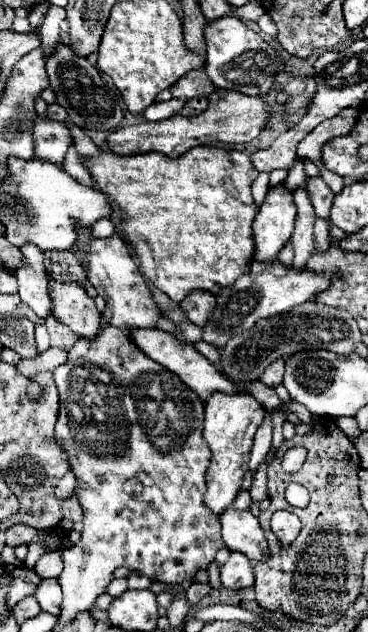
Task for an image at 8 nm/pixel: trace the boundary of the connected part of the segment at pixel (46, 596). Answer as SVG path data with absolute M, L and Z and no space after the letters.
M57 578L43 580L41 586L37 586L33 596L37 598L43 612L49 612L53 616L61 614L61 586L59 586Z

